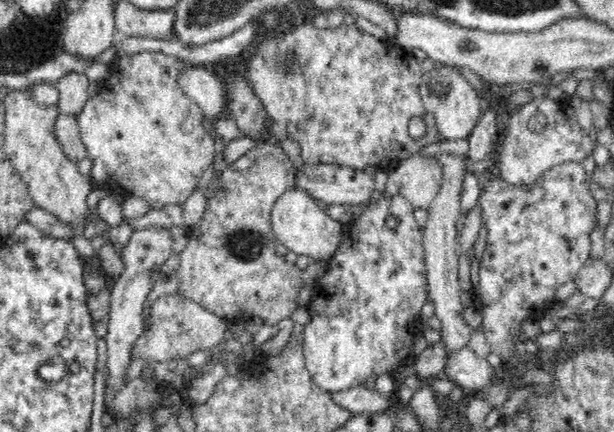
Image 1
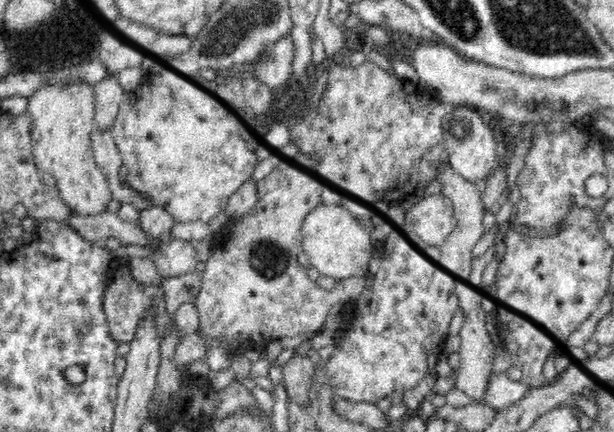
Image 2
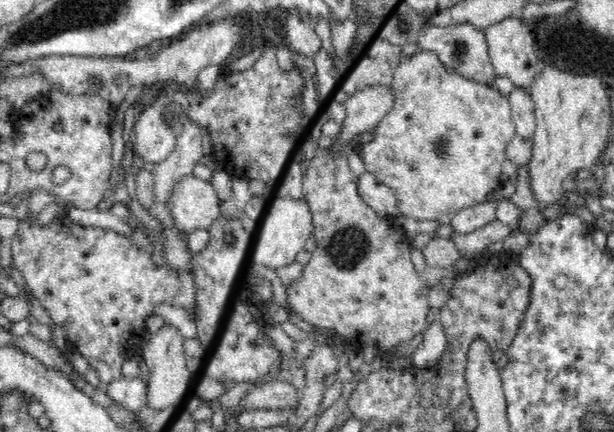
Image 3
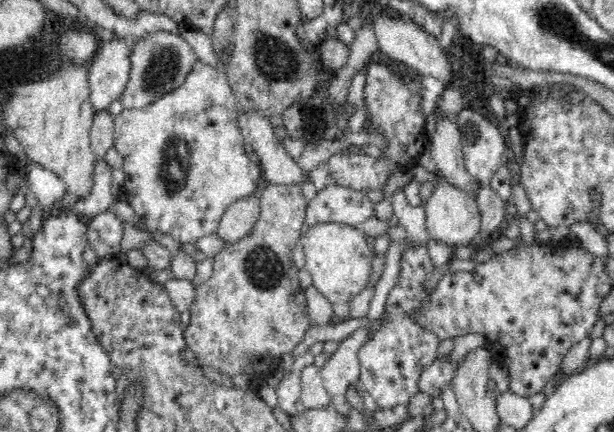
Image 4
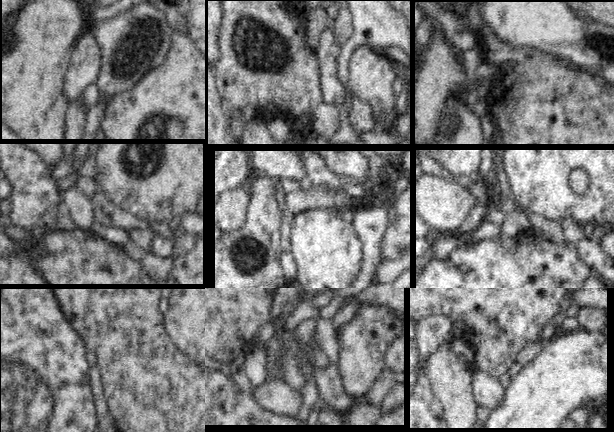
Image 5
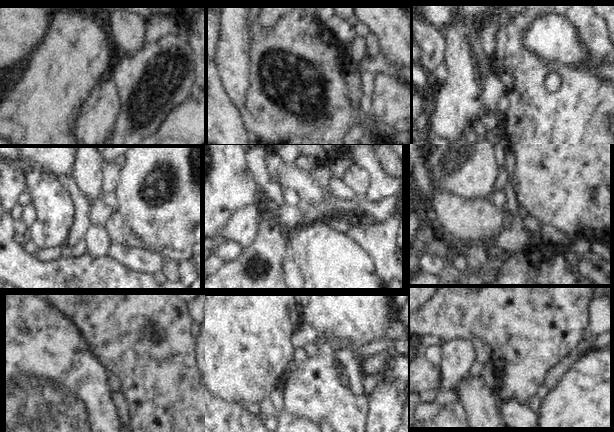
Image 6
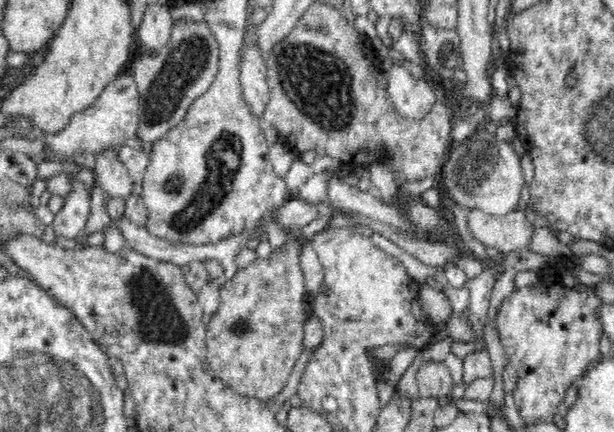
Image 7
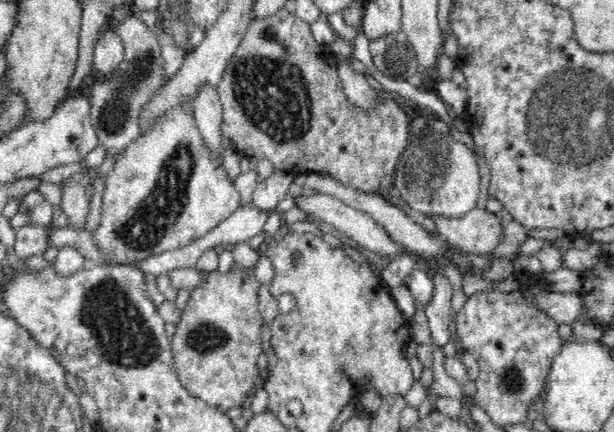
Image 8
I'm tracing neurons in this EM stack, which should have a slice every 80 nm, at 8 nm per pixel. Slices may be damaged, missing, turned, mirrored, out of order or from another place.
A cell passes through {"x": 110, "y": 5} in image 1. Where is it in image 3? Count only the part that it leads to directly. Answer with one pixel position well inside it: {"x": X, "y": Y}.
{"x": 509, "y": 45}

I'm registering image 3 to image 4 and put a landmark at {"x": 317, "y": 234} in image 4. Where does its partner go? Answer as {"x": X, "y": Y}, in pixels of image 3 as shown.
{"x": 294, "y": 212}

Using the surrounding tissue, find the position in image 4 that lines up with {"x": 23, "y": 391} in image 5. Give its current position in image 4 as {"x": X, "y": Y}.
{"x": 46, "y": 410}

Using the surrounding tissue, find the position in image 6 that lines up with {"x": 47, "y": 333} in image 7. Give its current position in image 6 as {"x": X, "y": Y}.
{"x": 38, "y": 347}

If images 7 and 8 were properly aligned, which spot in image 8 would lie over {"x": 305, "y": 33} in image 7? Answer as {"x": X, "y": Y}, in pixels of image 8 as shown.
{"x": 254, "y": 38}

